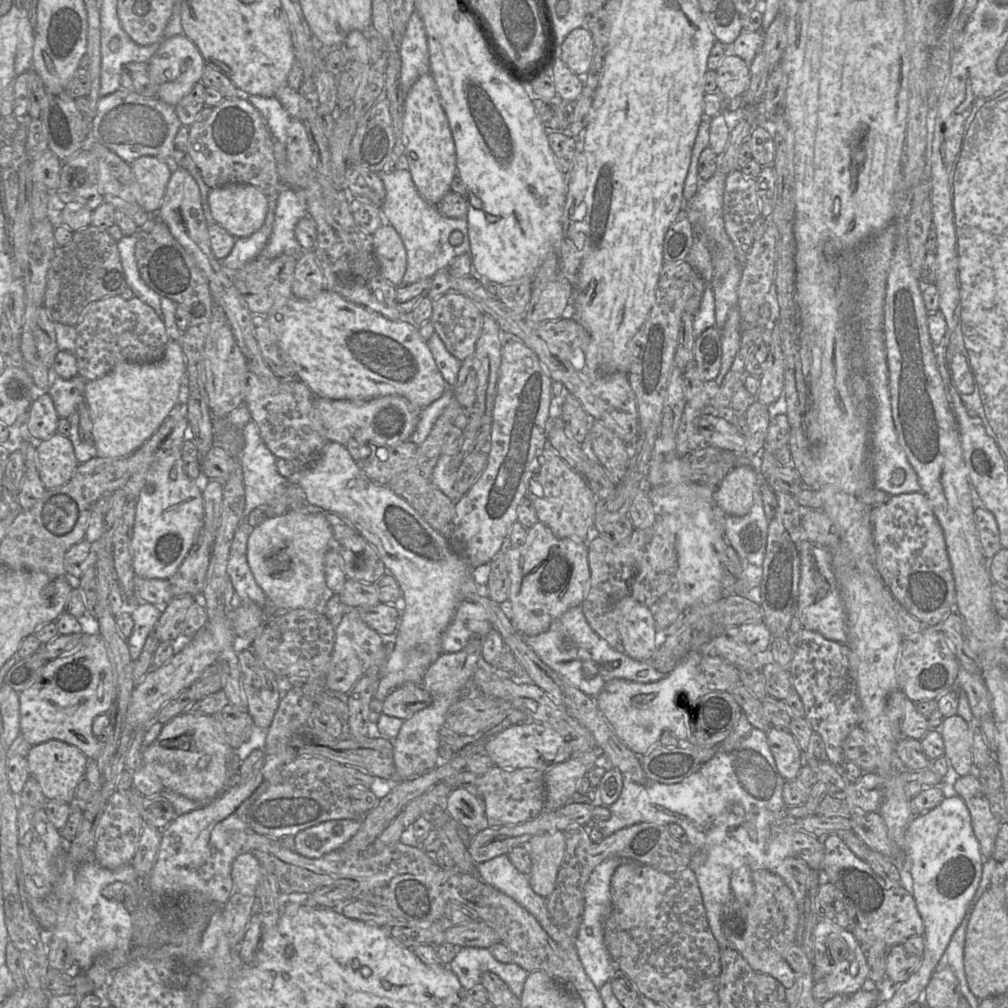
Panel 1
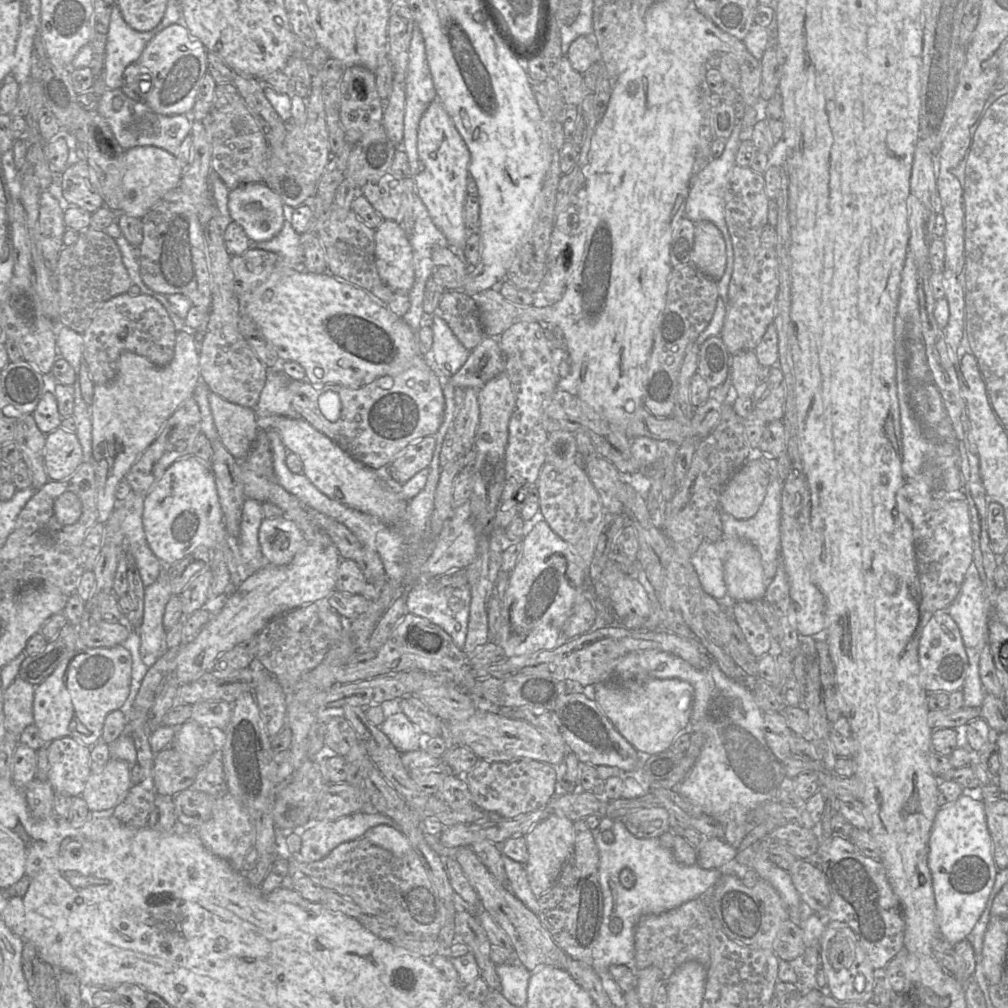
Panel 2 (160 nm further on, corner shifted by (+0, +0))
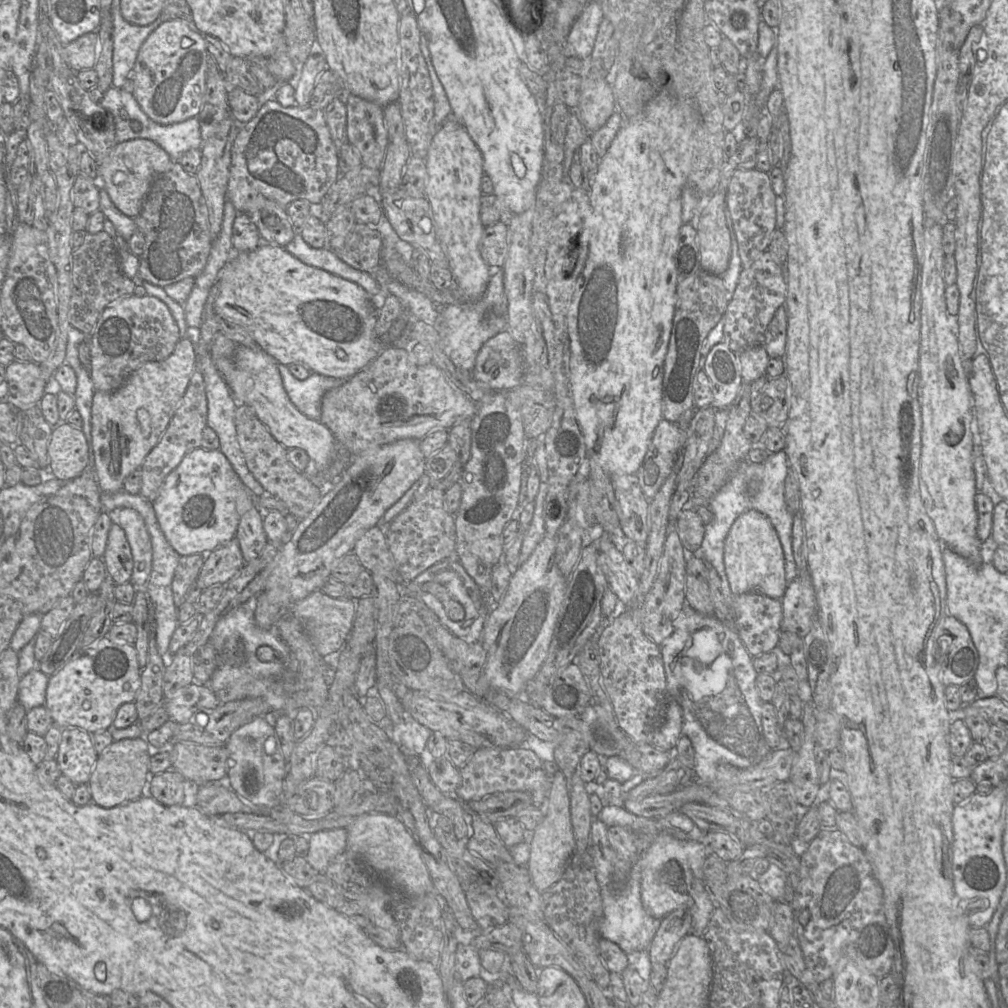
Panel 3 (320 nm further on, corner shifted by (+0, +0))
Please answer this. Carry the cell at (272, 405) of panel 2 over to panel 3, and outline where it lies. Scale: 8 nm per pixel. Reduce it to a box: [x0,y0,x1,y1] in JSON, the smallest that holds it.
[278,363,346,421]

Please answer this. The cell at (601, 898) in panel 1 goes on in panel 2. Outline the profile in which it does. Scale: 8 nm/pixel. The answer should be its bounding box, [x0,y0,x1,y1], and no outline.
[591,819,724,976]

